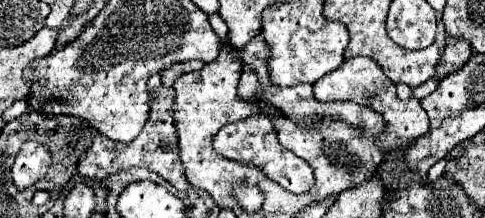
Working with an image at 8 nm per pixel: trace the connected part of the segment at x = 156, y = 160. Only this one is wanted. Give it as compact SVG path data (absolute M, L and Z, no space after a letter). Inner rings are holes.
M161 86L157 90L157 94L151 96L149 106L151 106L149 120L147 120L145 128L141 130L141 134L133 142L121 144L121 142L113 142L113 140L101 136L101 134L93 134L93 144L89 146L85 158L81 158L81 162L77 166L77 172L79 172L81 178L105 180L105 178L109 178L113 174L119 174L121 170L129 170L133 166L141 166L141 168L155 170L159 176L163 176L177 190L187 190L191 186L189 180L185 178L183 162L179 160L179 146L177 146L173 108L171 108L171 90Z

